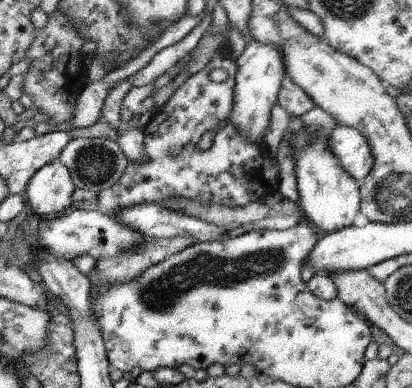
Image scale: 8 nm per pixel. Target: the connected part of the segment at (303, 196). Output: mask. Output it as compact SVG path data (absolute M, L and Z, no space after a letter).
M304 126L291 140L294 176L298 193L298 205L304 215L324 233L338 231L352 225L359 211L359 185L340 165L327 147L325 131L314 131L314 126Z

